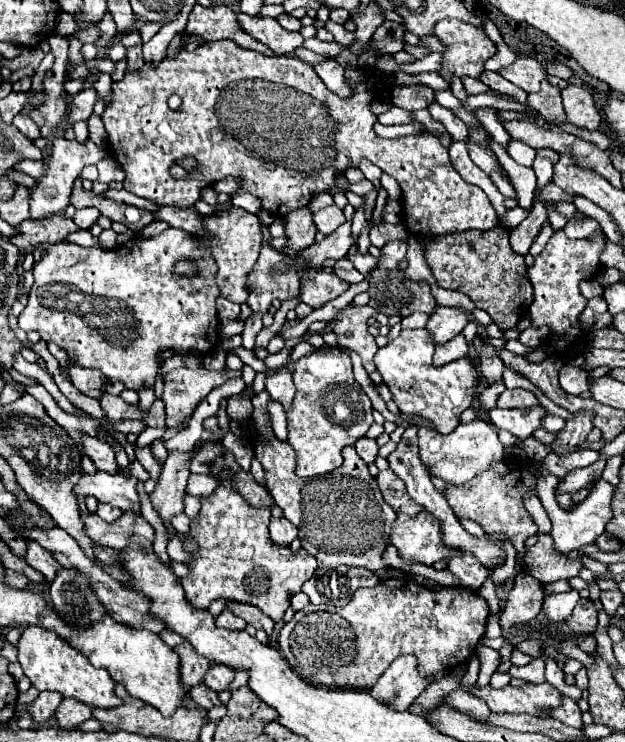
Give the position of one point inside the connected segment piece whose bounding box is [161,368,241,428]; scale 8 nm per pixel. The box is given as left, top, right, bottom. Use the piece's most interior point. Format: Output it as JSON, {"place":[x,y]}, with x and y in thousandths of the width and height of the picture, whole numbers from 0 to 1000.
{"place":[294,524]}

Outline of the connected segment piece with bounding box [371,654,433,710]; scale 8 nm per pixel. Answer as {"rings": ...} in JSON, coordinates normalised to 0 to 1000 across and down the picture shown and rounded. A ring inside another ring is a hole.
{"rings":[[[651,881],[626,892],[626,898],[594,927],[594,935],[610,946],[626,949],[632,957],[651,957],[664,941],[690,922],[690,916],[693,911],[677,911],[670,906],[667,887]]]}

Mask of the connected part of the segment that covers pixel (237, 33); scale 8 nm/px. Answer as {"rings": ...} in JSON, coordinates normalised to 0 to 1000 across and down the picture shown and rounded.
{"rings":[[[312,5],[309,16],[302,19],[302,30],[299,30],[299,40],[296,40],[296,49],[306,49],[306,46],[318,46],[328,54],[366,51],[376,59],[382,59],[386,65],[411,67],[424,75],[443,75],[430,62],[411,57],[405,49],[398,49],[395,43],[386,40],[379,32],[379,19],[363,8],[328,11],[328,8]]]}

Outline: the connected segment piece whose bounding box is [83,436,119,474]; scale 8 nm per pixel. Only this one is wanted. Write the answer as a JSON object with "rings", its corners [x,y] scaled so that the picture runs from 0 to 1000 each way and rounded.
{"rings":[[[136,588],[133,596],[136,596],[136,609],[146,615],[146,620],[152,623],[152,628],[158,633],[168,633],[174,639],[187,639],[190,636],[181,601],[174,601],[171,596],[165,596],[158,590],[146,590],[146,588]]]}

